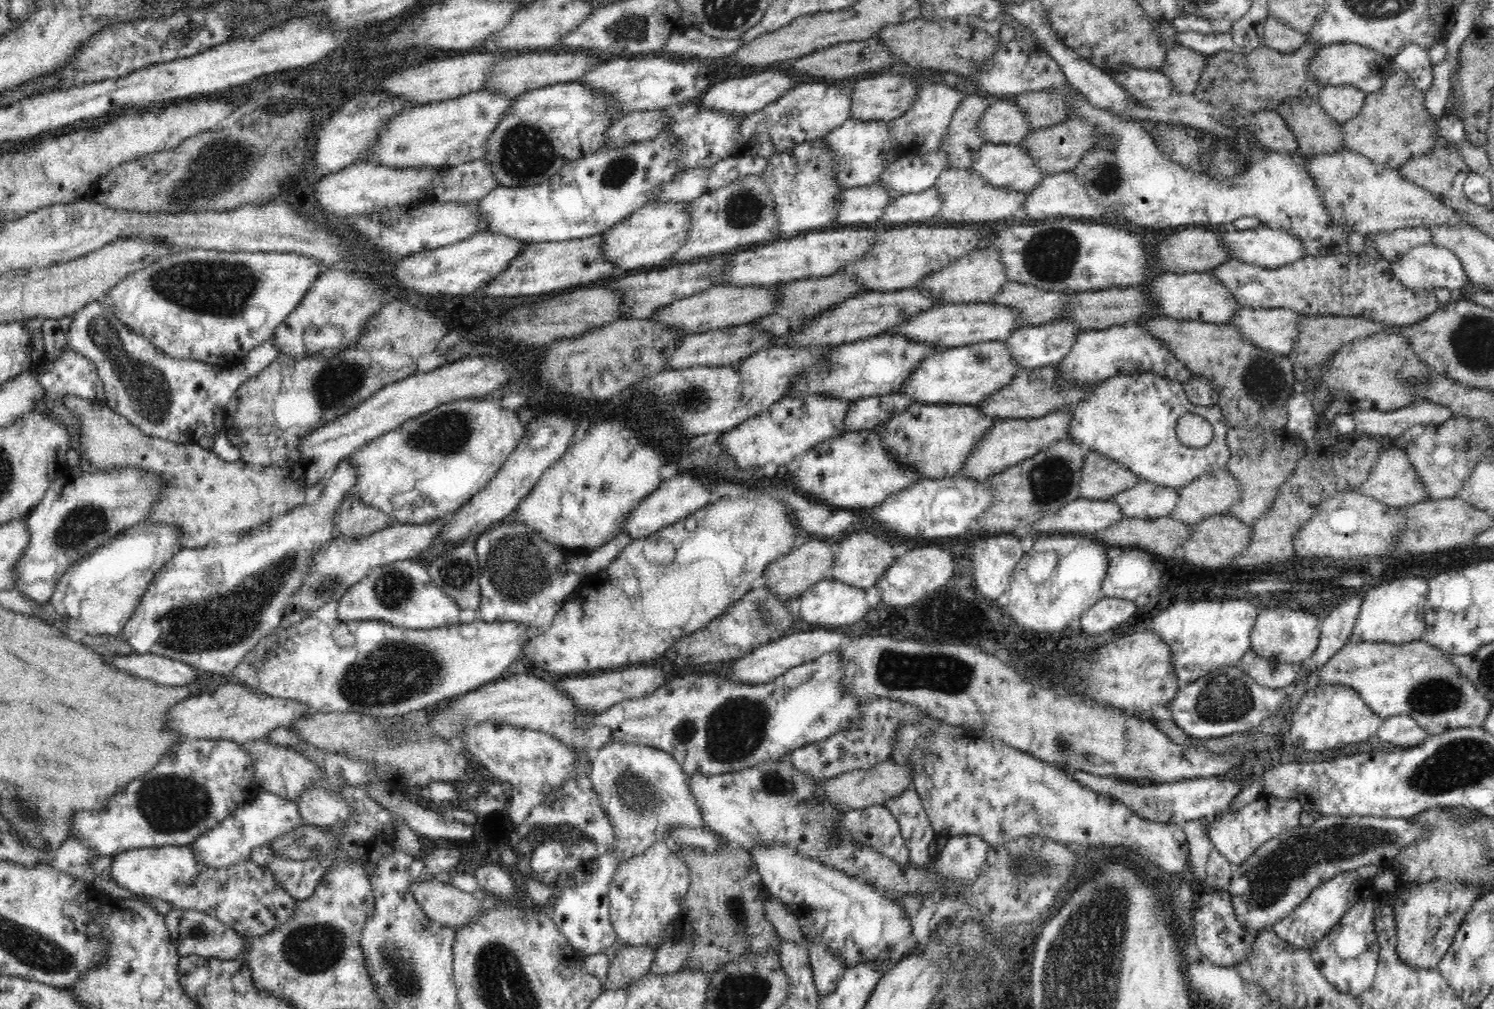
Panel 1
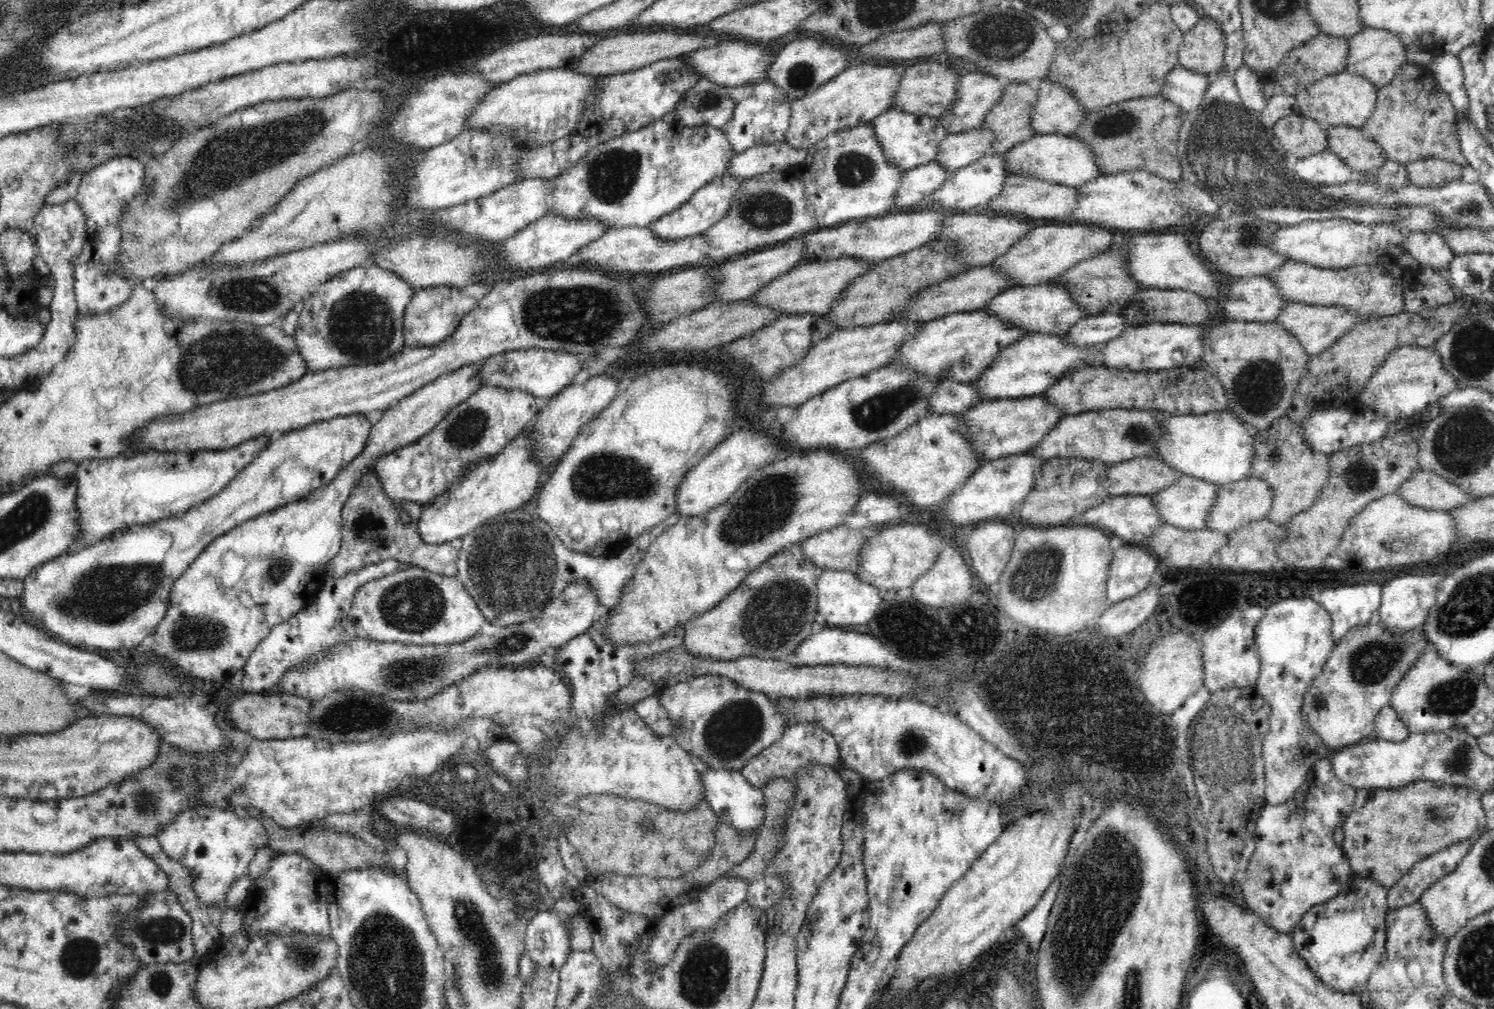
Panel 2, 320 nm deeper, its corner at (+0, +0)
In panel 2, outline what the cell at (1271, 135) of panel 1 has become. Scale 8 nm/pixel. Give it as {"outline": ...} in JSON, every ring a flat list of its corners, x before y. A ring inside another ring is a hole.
{"outline":[[1294,112,1292,115,1280,118,1273,127,1275,139,1272,141,1273,149,1282,152,1285,159,1300,160,1310,156,1315,156,1327,150,1327,132,1321,128,1318,121]]}

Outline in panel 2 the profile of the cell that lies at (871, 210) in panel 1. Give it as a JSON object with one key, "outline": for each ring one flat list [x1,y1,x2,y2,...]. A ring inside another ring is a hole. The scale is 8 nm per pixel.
{"outline":[[936,161,904,171,897,196,894,198,893,211,896,207,908,208,926,204,934,192,947,182,946,176,948,172]]}

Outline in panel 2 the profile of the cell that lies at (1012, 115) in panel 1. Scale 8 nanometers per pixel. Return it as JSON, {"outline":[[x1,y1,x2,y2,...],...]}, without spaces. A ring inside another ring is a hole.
{"outline":[[1043,79,1038,89,1038,102,1031,114,1031,128,1035,135,1076,133,1086,118,1086,112,1076,98,1062,85]]}

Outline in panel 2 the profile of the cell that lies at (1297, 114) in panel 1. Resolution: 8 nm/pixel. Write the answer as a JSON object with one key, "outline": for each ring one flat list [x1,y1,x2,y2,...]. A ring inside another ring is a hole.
{"outline":[[1331,127,1327,132,1327,150,1334,152,1355,174,1378,172,1387,162,1382,148,1365,137,1361,128]]}

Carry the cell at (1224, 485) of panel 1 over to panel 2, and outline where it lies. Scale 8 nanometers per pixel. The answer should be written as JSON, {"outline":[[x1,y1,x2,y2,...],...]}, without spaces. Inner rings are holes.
{"outline":[[1248,477,1244,480,1234,481,1218,487,1218,498,1214,500,1214,506,1210,508,1210,514,1206,516,1206,528,1217,530,1224,534,1236,532,1238,528,1246,526,1249,522,1264,520,1270,514,1274,493,1265,480]]}

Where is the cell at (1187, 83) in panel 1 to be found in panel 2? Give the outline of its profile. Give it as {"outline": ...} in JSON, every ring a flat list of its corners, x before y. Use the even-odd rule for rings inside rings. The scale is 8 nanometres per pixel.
{"outline":[[1204,16,1194,28,1183,33,1178,64,1212,77,1223,66,1225,42,1222,27,1214,19]]}

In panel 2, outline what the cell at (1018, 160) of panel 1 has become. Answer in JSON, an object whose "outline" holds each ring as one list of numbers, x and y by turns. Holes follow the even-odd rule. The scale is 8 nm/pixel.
{"outline":[[1035,135,1033,138,1018,144,1006,154,1006,169,1010,171,1010,174,1030,175,1031,178,1038,178,1051,184,1078,188,1101,175,1091,147,1082,139,1072,135]]}

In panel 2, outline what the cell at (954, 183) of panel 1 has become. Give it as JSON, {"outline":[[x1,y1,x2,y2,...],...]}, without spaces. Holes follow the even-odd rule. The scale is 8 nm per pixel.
{"outline":[[1010,174,1005,181,1005,186,998,197,988,202,989,208,1001,210,1007,214,1020,212,1032,218,1062,218,1070,217,1074,204,1078,204,1079,190,1076,187,1068,187,1060,184,1051,184,1030,175]]}

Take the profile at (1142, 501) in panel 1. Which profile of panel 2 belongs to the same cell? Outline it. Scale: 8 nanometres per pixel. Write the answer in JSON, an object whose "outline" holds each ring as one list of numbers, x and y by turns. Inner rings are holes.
{"outline":[[1180,475,1174,484,1152,494,1165,524,1186,530,1206,528,1206,516,1216,498,1218,486,1188,475]]}

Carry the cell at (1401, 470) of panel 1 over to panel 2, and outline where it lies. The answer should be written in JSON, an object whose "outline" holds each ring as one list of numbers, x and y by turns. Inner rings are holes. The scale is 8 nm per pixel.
{"outline":[[1424,470,1406,480,1396,495,1414,506,1439,511,1452,511,1476,499,1443,476]]}

